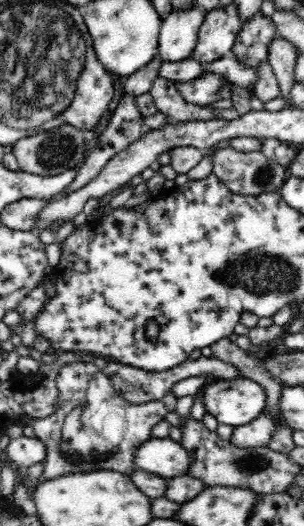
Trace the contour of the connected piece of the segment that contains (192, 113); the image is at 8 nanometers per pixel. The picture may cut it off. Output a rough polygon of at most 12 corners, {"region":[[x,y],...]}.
{"region":[[159,76],[150,92],[176,122],[221,119],[221,109],[183,99],[175,80]]}

